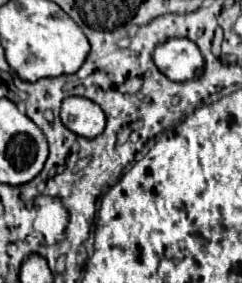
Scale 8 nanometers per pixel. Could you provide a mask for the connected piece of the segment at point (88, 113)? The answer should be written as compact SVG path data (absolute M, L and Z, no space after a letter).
M68 97L62 101L60 109L62 123L80 137L94 139L104 131L106 117L100 105L86 97Z

